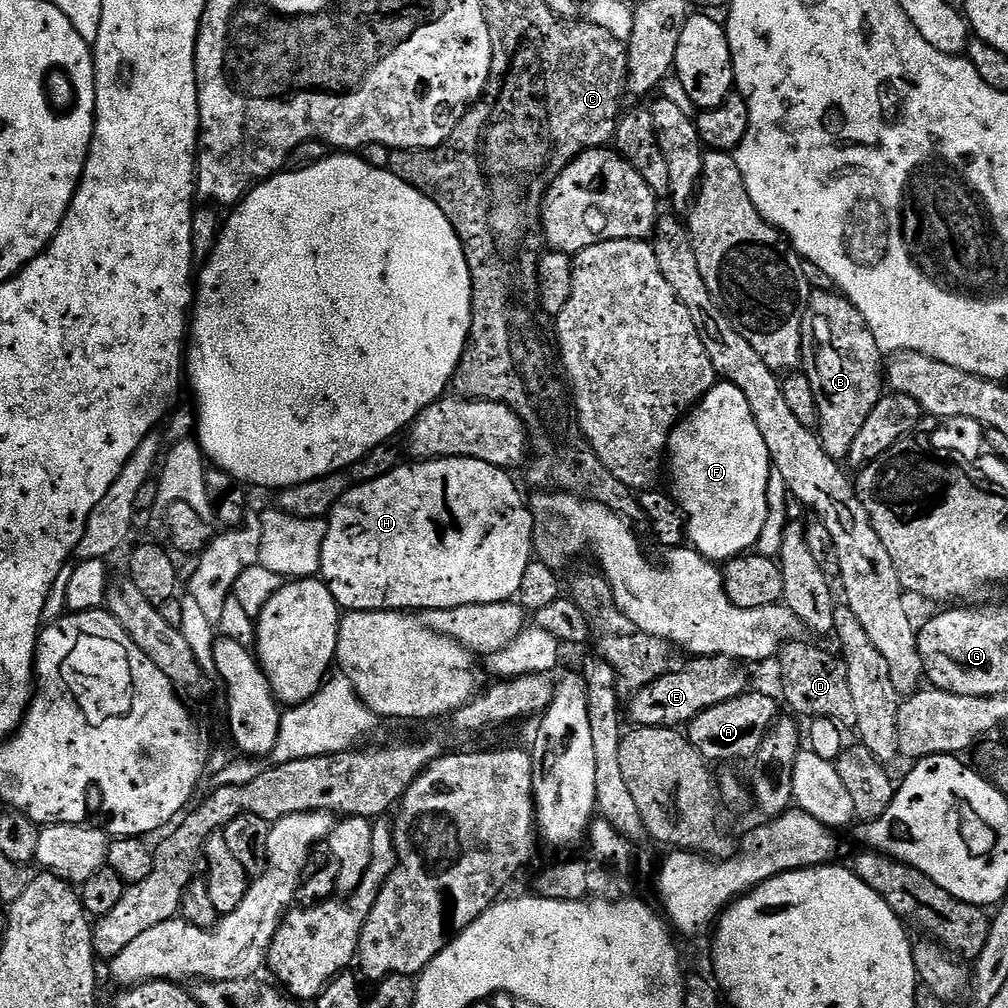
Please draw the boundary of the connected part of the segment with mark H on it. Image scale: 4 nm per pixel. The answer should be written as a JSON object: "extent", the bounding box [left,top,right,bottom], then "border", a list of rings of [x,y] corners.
{"extent":[320,458,534,614],"border":[[[446,458],[445,460],[422,460],[419,462],[404,462],[395,468],[390,474],[386,474],[377,480],[371,480],[365,484],[356,484],[349,487],[344,497],[337,502],[334,510],[326,517],[326,527],[324,529],[324,541],[322,542],[322,562],[320,563],[320,576],[325,584],[327,584],[330,594],[334,594],[336,603],[341,609],[349,612],[408,612],[420,614],[429,608],[453,608],[454,606],[470,606],[471,604],[485,604],[486,602],[502,602],[503,600],[513,599],[519,593],[522,586],[522,573],[526,570],[526,566],[534,558],[534,545],[532,543],[532,509],[529,501],[524,500],[522,493],[516,489],[516,484],[511,480],[509,473],[498,466],[490,466],[490,462],[482,462],[474,458]]]}

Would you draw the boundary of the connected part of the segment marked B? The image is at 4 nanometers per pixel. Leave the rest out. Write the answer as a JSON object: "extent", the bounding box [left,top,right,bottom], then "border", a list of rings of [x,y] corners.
{"extent":[800,290,882,462],"border":[[[816,290],[807,297],[804,310],[804,321],[800,327],[804,344],[812,344],[812,364],[816,372],[812,376],[812,385],[816,391],[816,401],[820,411],[820,427],[818,435],[826,454],[840,462],[847,457],[850,446],[854,444],[854,438],[858,430],[862,430],[866,418],[870,418],[870,410],[880,401],[882,395],[882,353],[878,342],[874,342],[874,334],[870,334],[870,326],[866,326],[866,318],[852,303],[848,297],[836,290]]]}

